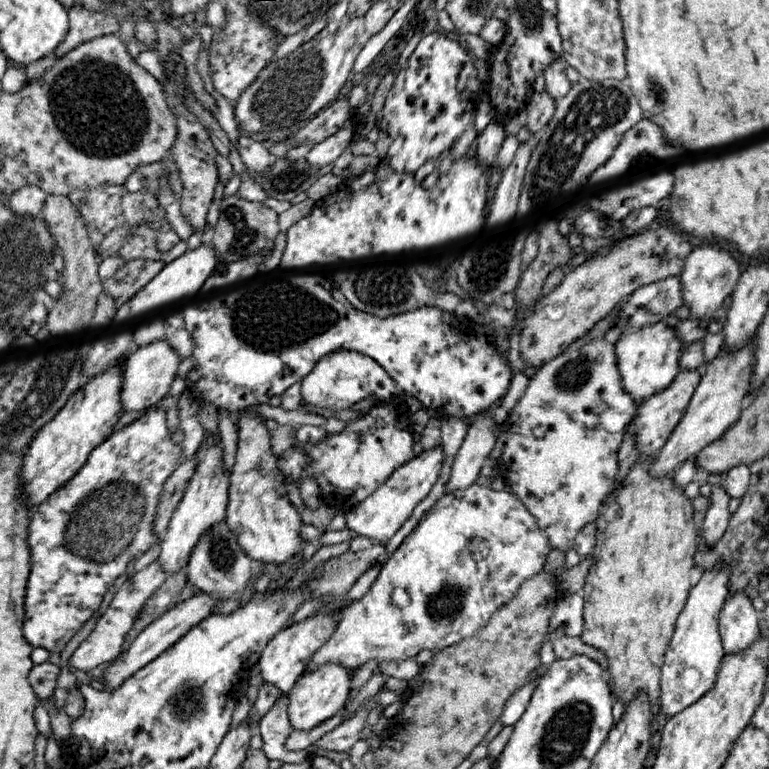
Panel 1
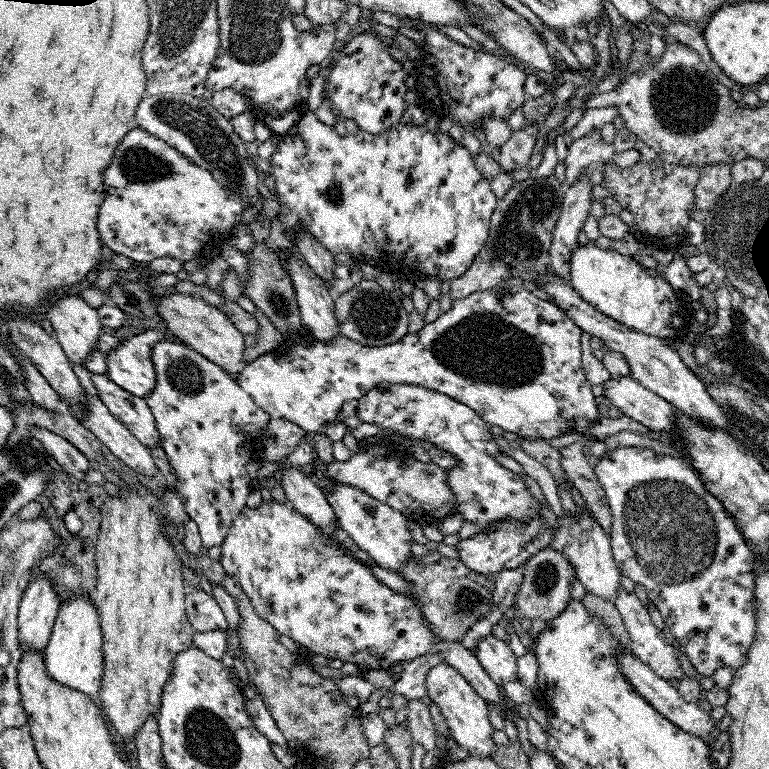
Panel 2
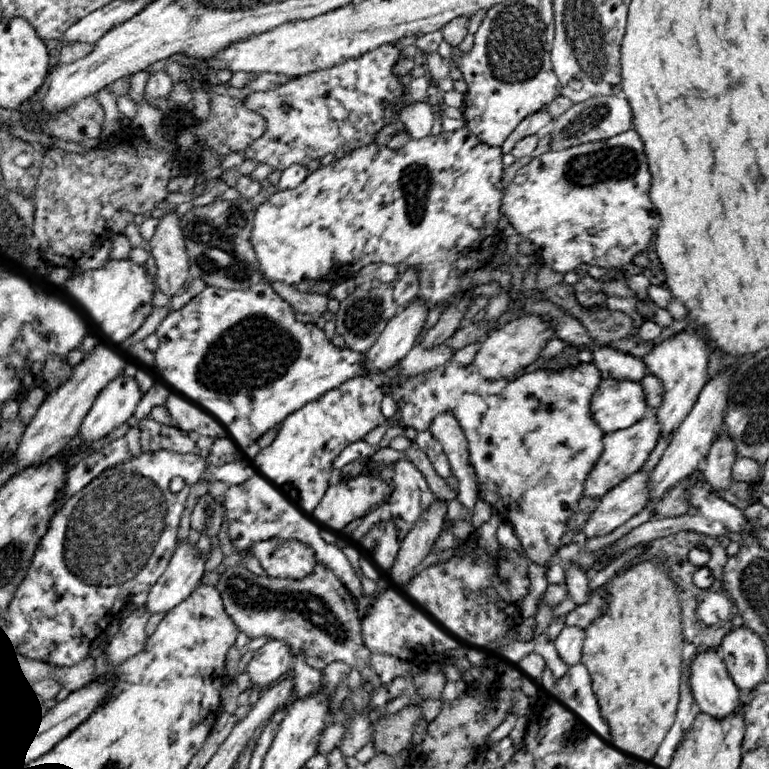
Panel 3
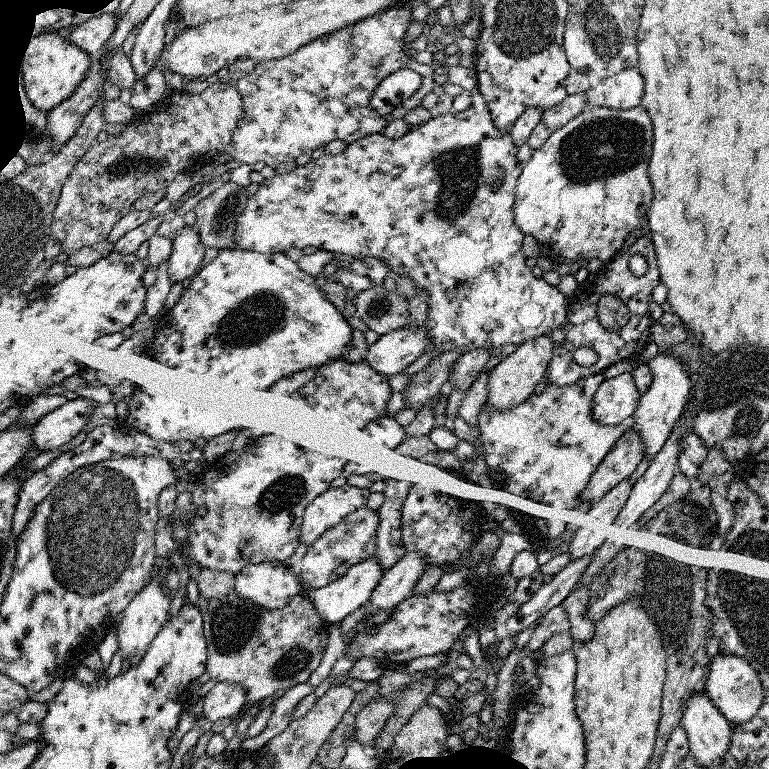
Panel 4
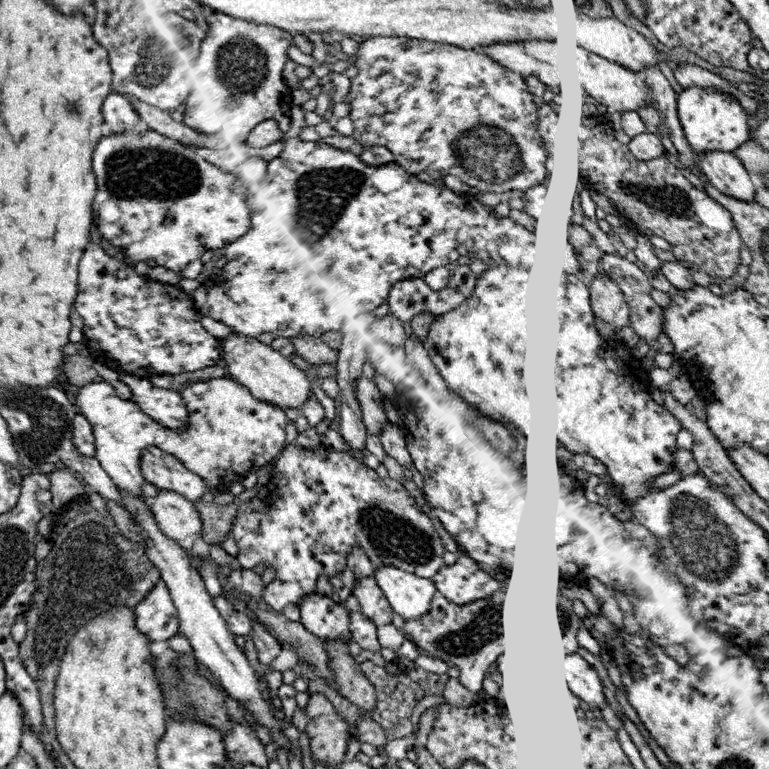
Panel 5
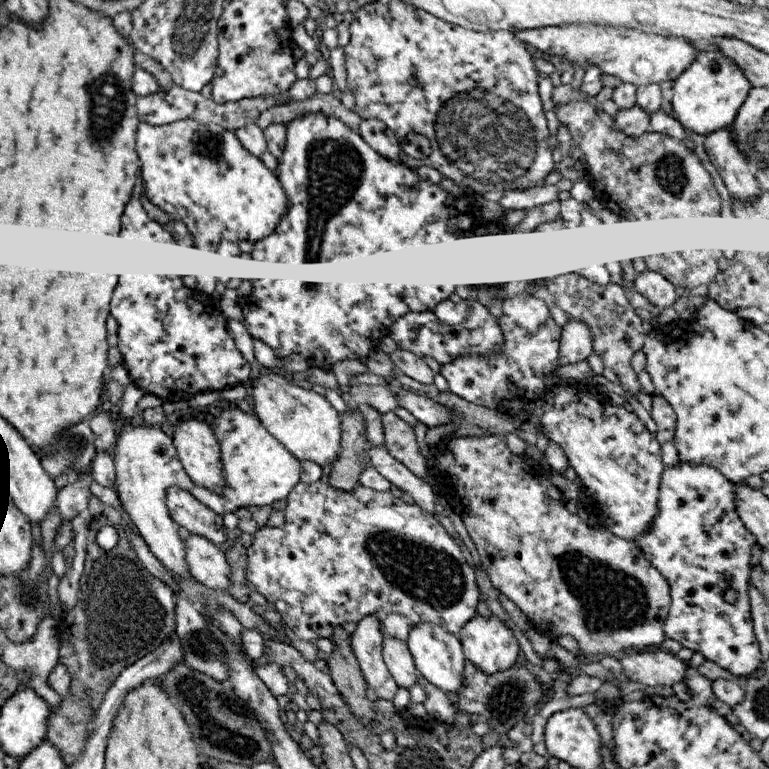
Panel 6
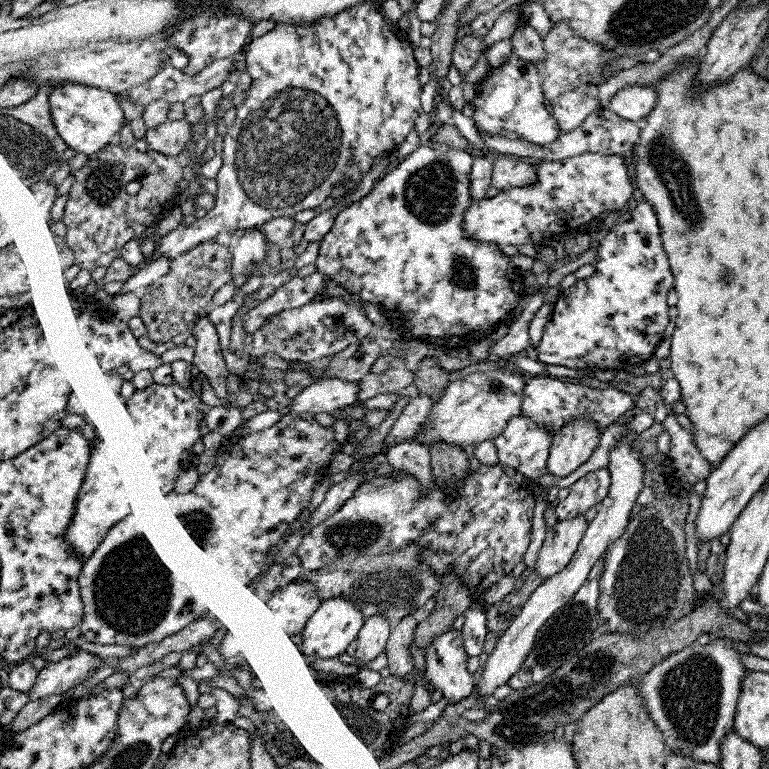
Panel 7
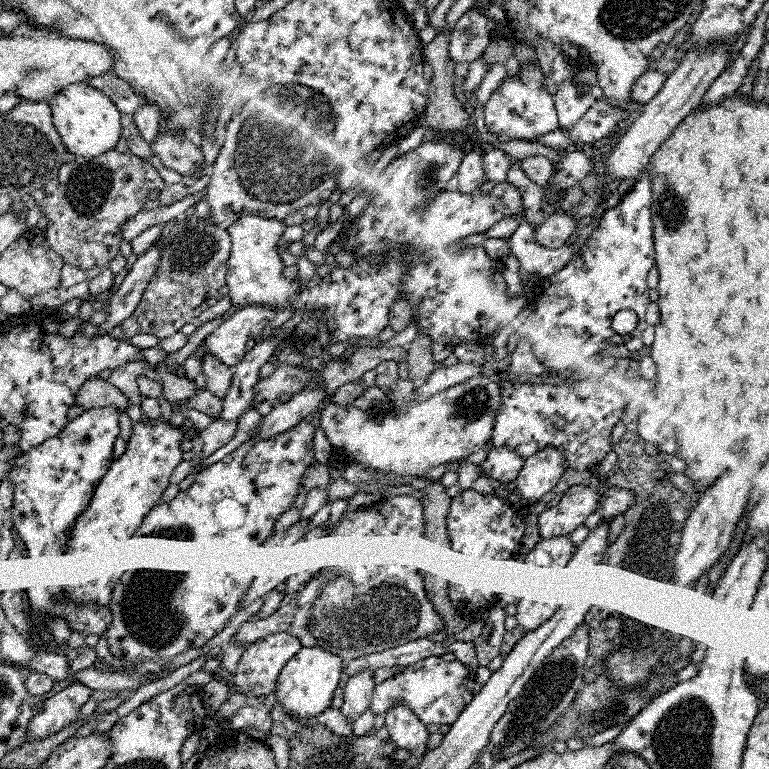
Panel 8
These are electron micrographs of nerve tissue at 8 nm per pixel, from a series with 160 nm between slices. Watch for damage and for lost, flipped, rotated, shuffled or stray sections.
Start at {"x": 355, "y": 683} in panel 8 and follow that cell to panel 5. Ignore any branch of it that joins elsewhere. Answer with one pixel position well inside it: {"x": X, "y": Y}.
{"x": 375, "y": 607}

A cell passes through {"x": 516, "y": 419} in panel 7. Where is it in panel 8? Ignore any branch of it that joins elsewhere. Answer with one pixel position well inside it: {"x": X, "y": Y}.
{"x": 502, "y": 465}

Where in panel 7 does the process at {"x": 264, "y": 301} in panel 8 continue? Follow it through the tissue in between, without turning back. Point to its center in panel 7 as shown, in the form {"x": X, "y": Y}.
{"x": 250, "y": 247}

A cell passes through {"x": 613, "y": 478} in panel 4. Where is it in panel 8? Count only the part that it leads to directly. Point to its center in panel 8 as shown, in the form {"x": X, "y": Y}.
{"x": 579, "y": 502}

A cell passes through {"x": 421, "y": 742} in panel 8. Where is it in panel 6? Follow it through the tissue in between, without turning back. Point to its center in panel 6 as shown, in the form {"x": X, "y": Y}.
{"x": 366, "y": 644}

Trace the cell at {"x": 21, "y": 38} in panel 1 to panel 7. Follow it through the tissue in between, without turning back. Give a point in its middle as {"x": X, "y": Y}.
{"x": 89, "y": 119}

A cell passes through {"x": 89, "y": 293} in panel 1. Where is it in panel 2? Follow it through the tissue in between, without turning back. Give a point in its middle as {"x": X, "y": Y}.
{"x": 713, "y": 181}

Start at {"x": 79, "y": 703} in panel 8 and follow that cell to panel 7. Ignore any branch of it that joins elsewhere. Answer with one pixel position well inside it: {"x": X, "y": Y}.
{"x": 58, "y": 678}

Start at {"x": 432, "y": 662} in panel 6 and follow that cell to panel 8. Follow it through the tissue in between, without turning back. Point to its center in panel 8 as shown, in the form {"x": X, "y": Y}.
{"x": 307, "y": 686}

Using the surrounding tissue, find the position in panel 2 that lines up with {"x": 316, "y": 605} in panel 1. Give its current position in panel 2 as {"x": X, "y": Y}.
{"x": 449, "y": 602}

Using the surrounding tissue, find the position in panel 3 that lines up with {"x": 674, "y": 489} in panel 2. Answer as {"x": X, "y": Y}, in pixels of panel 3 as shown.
{"x": 117, "y": 484}

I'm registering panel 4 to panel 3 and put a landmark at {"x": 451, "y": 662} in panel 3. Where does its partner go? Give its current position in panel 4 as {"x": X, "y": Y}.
{"x": 424, "y": 669}

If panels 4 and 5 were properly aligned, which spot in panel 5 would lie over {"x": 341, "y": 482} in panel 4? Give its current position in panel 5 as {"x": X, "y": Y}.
{"x": 403, "y": 465}

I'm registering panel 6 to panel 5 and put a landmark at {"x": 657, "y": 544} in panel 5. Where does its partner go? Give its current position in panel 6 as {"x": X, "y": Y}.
{"x": 627, "y": 559}

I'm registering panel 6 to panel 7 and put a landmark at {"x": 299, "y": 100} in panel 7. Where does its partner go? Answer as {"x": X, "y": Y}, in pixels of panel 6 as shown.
{"x": 478, "y": 96}

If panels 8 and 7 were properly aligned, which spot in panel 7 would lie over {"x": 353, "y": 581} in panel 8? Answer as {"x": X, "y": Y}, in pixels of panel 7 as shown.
{"x": 369, "y": 545}

